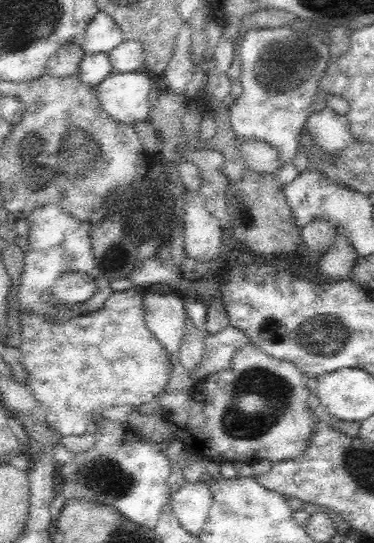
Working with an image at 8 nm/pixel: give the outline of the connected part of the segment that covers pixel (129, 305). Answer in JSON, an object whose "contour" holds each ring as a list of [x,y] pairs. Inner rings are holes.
{"contour":[[[134,288],[113,292],[101,310],[67,322],[48,319],[43,315],[20,316],[20,349],[24,365],[20,377],[32,387],[32,394],[40,407],[46,409],[45,423],[62,437],[83,436],[92,415],[99,415],[105,408],[114,405],[140,406],[150,402],[166,388],[173,365],[164,345],[147,328],[143,310],[144,295]]]}

